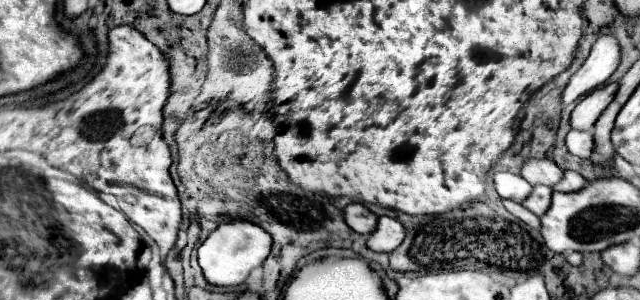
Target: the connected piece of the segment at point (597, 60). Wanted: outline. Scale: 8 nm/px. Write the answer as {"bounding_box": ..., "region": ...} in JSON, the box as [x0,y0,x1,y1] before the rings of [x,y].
{"bounding_box":[562,37,620,105],"region":[[[600,37],[592,51],[590,57],[584,61],[584,65],[572,75],[570,83],[566,85],[562,93],[562,105],[570,105],[578,97],[590,93],[592,89],[604,85],[608,77],[616,71],[620,63],[620,45],[614,37]]]}

